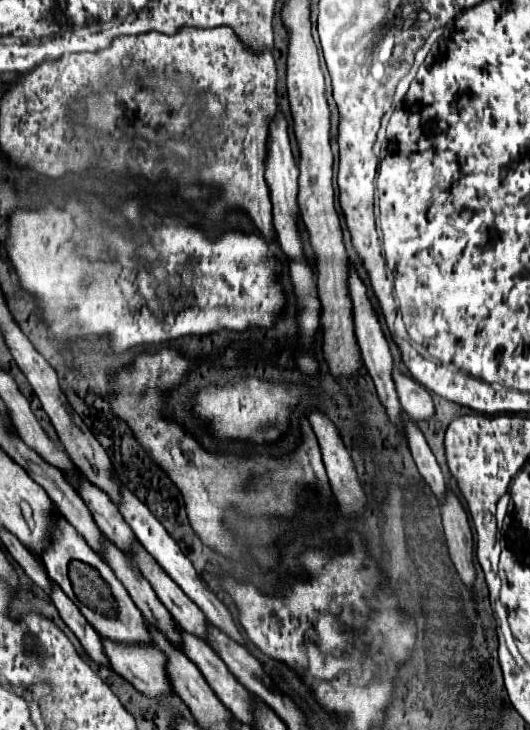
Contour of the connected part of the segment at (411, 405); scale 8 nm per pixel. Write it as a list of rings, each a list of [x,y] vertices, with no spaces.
[[[393,370],[393,380],[395,380],[395,390],[397,390],[403,410],[415,422],[427,420],[429,416],[433,416],[433,400],[419,382],[415,382],[413,378],[409,378],[397,370]]]

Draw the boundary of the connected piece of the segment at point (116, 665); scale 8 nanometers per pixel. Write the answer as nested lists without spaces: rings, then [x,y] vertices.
[[[101,638],[101,642],[111,668],[129,680],[139,692],[155,698],[171,688],[165,674],[165,656],[157,646],[123,648],[123,644],[111,644],[111,640]]]

